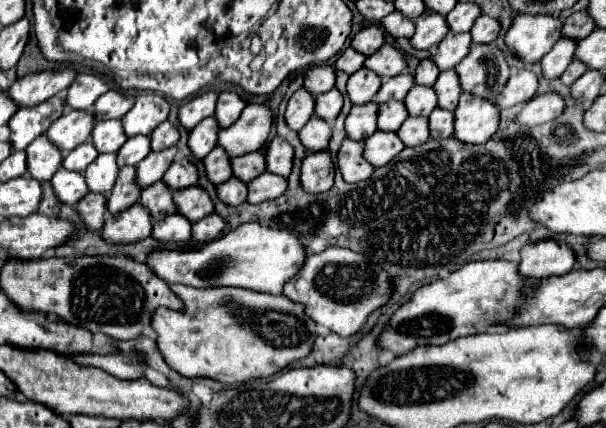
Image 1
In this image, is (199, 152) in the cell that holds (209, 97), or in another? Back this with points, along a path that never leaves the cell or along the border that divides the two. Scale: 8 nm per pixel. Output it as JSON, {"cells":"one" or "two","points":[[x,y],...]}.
{"cells":"two","points":[[191,131],[204,118],[208,118],[208,116],[215,115]]}

